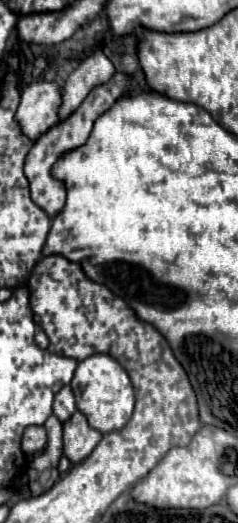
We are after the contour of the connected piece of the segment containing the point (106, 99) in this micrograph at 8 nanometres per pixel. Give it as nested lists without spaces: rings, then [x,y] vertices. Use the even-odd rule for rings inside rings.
[[[114,73],[108,83],[92,89],[90,95],[84,99],[84,103],[82,103],[68,119],[64,119],[64,121],[60,121],[56,127],[52,127],[52,129],[50,129],[46,135],[42,135],[42,137],[32,145],[32,149],[28,151],[26,163],[24,163],[24,175],[26,175],[28,183],[30,183],[30,195],[32,195],[32,199],[34,199],[34,203],[38,203],[50,217],[56,217],[58,211],[62,211],[64,201],[66,201],[66,189],[64,189],[64,185],[50,175],[52,165],[54,165],[54,163],[58,161],[58,157],[62,157],[66,151],[84,145],[86,139],[88,139],[88,135],[90,135],[90,131],[92,131],[94,121],[96,121],[104,111],[108,111],[108,109],[114,105],[114,101],[116,101],[118,97],[122,97],[128,89],[130,89],[128,79],[126,79],[122,73]]]

